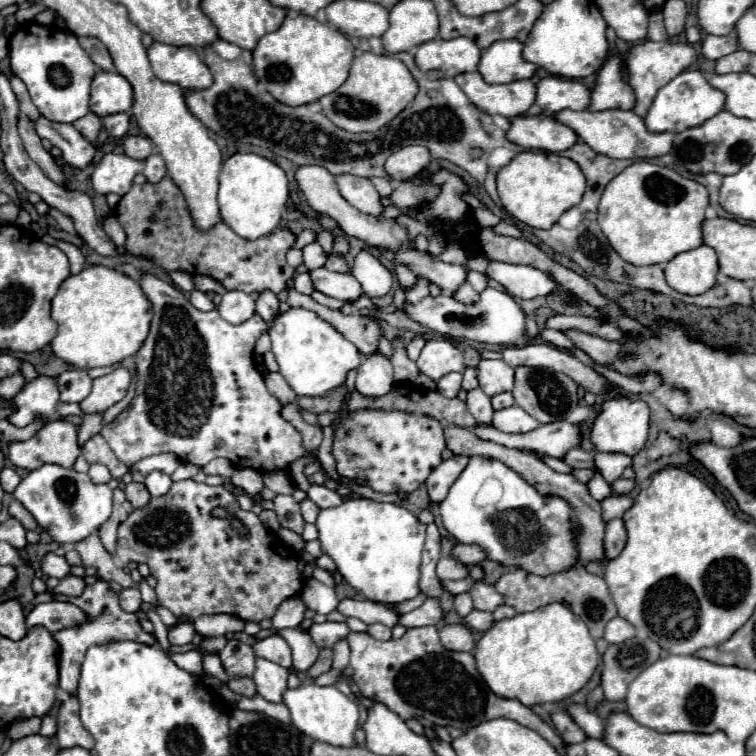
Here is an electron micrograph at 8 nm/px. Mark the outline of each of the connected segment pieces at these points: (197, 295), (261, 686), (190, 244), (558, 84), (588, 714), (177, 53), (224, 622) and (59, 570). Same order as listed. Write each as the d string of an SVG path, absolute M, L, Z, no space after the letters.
M193 290L193 292L189 294L189 300L191 300L191 304L193 304L195 308L199 308L199 310L203 310L203 312L215 308L213 300L211 300L205 292L199 292L199 290Z
M265 658L255 660L253 682L257 684L257 694L261 694L269 702L281 702L281 696L287 688L287 668L269 662Z
M137 174L133 188L119 200L115 216L127 234L125 250L133 256L153 260L167 272L183 270L189 274L205 274L221 282L225 290L243 290L247 294L263 290L277 294L289 286L295 274L285 260L287 250L295 246L295 234L291 230L275 230L269 236L245 240L227 224L219 222L209 232L199 232L193 226L183 192L169 176L153 184L143 174Z
M547 76L537 82L535 104L545 114L557 114L561 110L585 110L591 102L591 92L585 84L577 80L563 80L557 76Z
M569 704L569 706L567 706L567 712L569 712L569 716L573 718L573 722L575 722L589 738L601 738L601 736L603 736L605 722L603 722L595 712L591 712L585 704Z
M153 42L147 48L147 56L153 68L153 74L163 82L179 84L183 90L201 90L213 84L209 68L199 58L199 52L189 46L169 46Z
M215 614L215 616L201 616L193 622L195 630L201 636L225 636L231 632L241 632L245 622L237 616L229 614Z
M47 552L43 556L43 562L41 562L41 570L43 574L47 576L55 576L55 578L65 578L69 574L69 564L63 556L57 556L53 552Z

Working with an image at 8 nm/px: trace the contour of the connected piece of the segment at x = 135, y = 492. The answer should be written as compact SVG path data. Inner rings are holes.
M129 482L125 486L125 496L133 504L133 508L141 508L141 506L145 506L151 500L145 484L139 484L139 482Z

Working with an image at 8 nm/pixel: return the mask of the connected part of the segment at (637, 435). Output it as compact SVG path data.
M617 394L615 398L603 404L599 416L595 418L595 424L591 428L591 442L599 452L621 452L633 456L645 446L647 430L649 430L649 406L643 400L629 400Z

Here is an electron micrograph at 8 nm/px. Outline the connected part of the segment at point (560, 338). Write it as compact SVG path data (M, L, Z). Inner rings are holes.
M543 330L539 334L539 338L545 340L545 342L549 342L549 344L553 344L553 346L557 346L557 348L563 348L563 350L573 348L573 342L563 332L559 332L559 330Z

